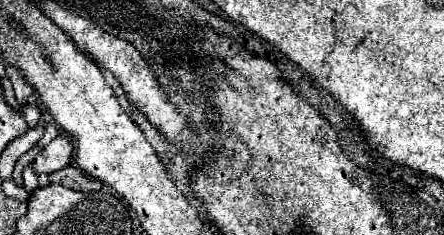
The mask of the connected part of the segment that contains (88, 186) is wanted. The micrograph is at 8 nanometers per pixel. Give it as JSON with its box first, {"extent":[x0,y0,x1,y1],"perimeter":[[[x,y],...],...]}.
{"extent":[48,165,102,191],"perimeter":[[[68,165],[66,169],[60,169],[52,175],[48,175],[48,179],[50,179],[50,183],[58,183],[58,185],[64,185],[64,187],[74,189],[74,191],[100,191],[100,187],[102,187],[100,181],[86,177],[74,165]]]}

